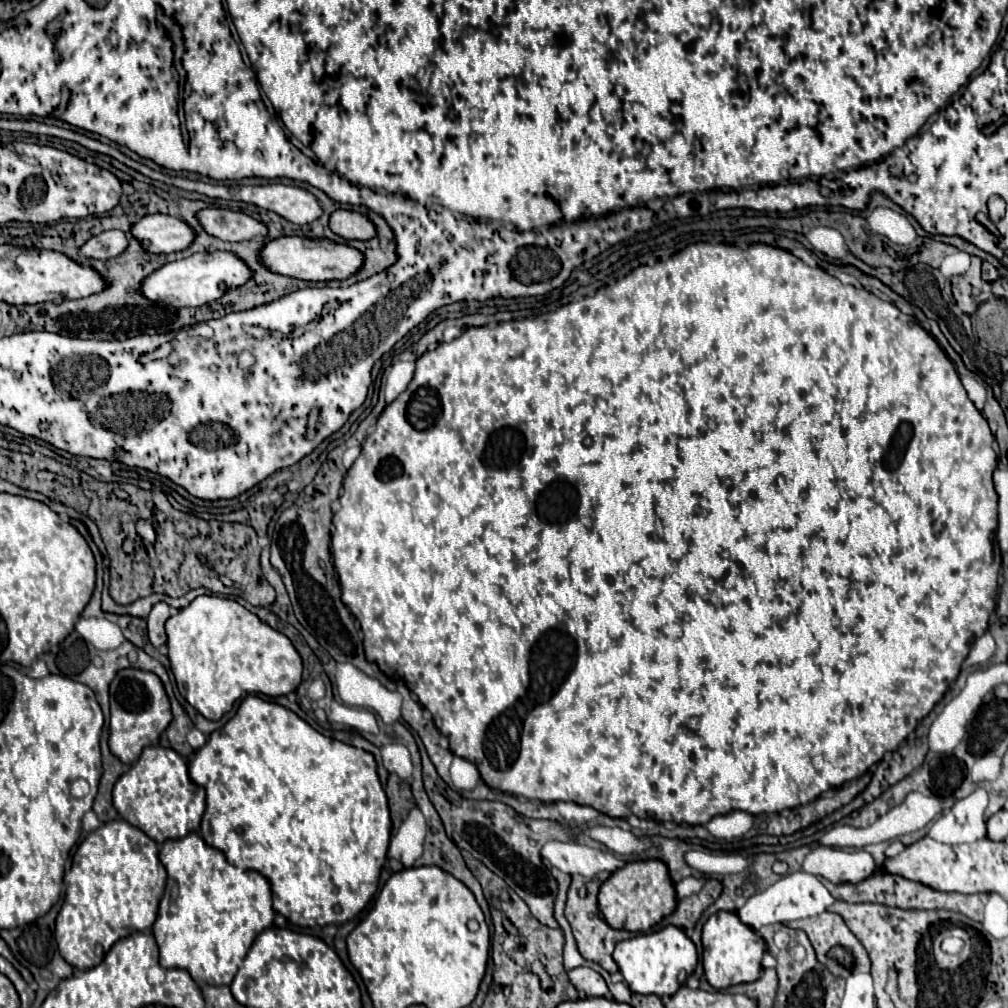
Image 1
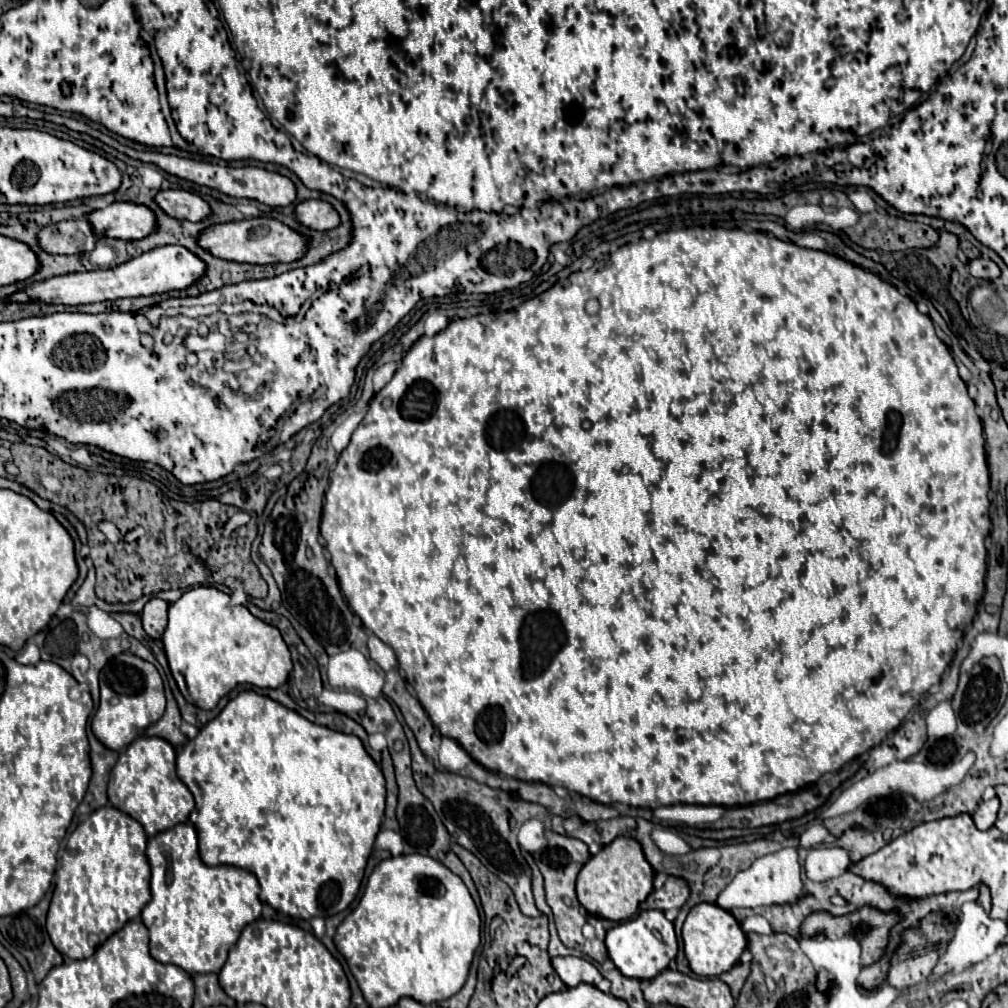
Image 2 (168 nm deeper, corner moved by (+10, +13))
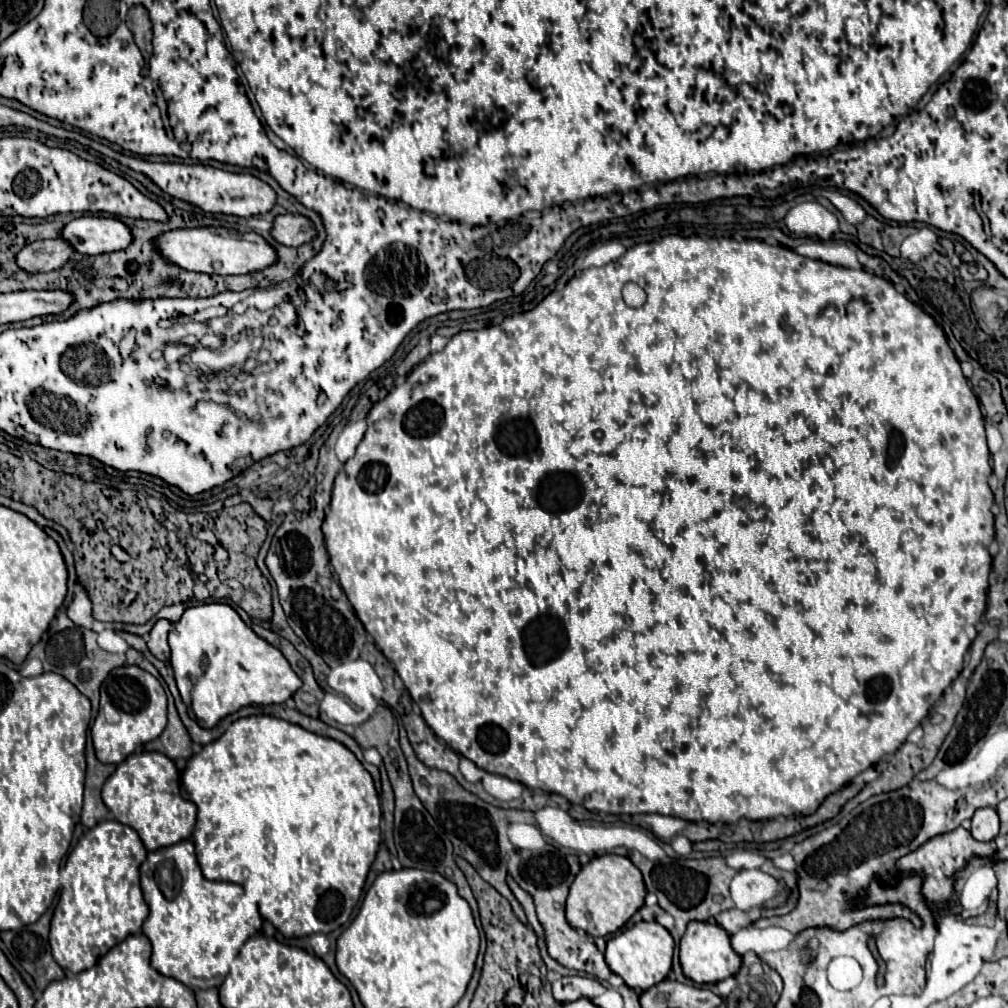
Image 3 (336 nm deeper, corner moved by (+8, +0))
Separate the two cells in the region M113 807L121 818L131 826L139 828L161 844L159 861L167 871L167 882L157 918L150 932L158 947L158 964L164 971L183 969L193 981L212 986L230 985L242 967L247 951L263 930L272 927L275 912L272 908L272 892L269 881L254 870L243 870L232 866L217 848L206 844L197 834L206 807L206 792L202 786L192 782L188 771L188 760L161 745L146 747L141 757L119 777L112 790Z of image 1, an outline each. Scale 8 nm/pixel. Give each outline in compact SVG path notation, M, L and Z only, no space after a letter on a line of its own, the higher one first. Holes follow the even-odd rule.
M152 745L146 747L141 757L119 777L112 790L112 803L123 820L142 830L157 844L163 845L167 840L184 838L190 832L199 830L205 813L206 792L202 786L192 782L188 771L188 760L171 748Z
M190 832L184 838L165 841L160 846L159 861L168 875L157 918L150 930L158 947L158 964L164 971L187 970L196 982L212 986L230 985L255 938L274 923L276 913L272 908L269 881L259 872L246 871L229 864L221 851L206 844L197 832Z

